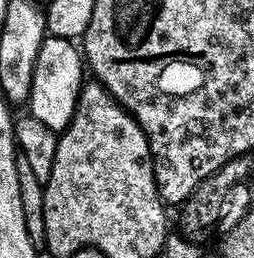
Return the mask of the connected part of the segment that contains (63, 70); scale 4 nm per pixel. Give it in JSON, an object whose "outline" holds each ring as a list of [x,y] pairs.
{"outline":[[[46,36],[39,47],[39,59],[35,59],[35,79],[31,81],[31,95],[27,102],[27,112],[31,116],[58,131],[71,123],[81,86],[87,80],[87,65],[83,60],[82,50],[73,45],[76,44],[70,38]]]}

